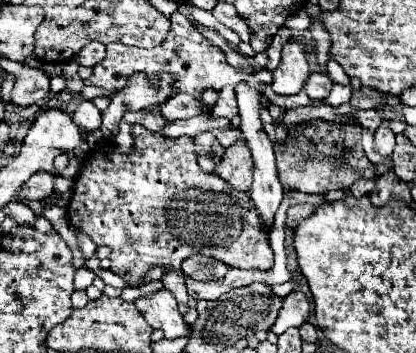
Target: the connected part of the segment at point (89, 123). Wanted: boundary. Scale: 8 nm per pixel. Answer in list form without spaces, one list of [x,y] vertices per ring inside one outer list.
[[[83,101],[73,113],[73,123],[85,129],[87,133],[97,131],[101,127],[101,111],[91,101]]]

